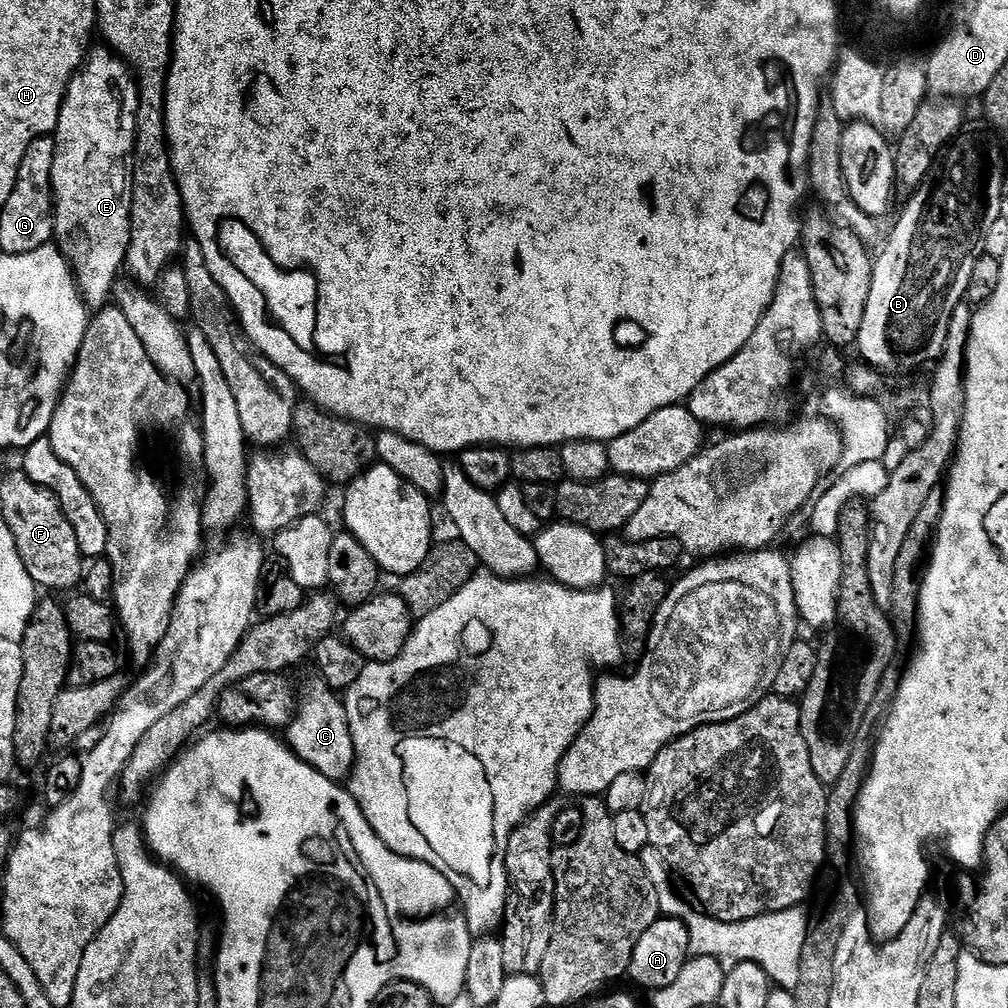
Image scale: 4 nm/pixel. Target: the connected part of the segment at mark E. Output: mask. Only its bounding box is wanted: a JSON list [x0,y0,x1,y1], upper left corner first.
[50,46,140,310]

